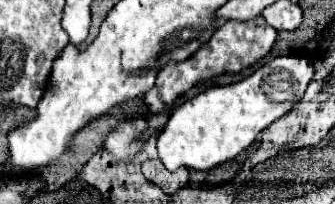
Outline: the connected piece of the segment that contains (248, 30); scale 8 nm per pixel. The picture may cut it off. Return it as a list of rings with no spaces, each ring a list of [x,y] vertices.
[[[262,17],[244,21],[244,23],[226,21],[222,27],[218,27],[214,31],[212,39],[208,43],[204,43],[192,57],[188,57],[186,61],[180,61],[180,63],[166,63],[158,71],[154,89],[148,91],[148,95],[144,95],[144,103],[152,109],[152,135],[156,135],[164,127],[164,123],[170,115],[170,105],[176,101],[176,97],[180,97],[182,93],[186,93],[188,89],[192,89],[196,83],[200,83],[204,79],[210,79],[214,75],[220,75],[226,71],[238,73],[238,71],[254,65],[264,55],[268,55],[274,41],[276,41],[276,31],[272,27],[268,27]]]

